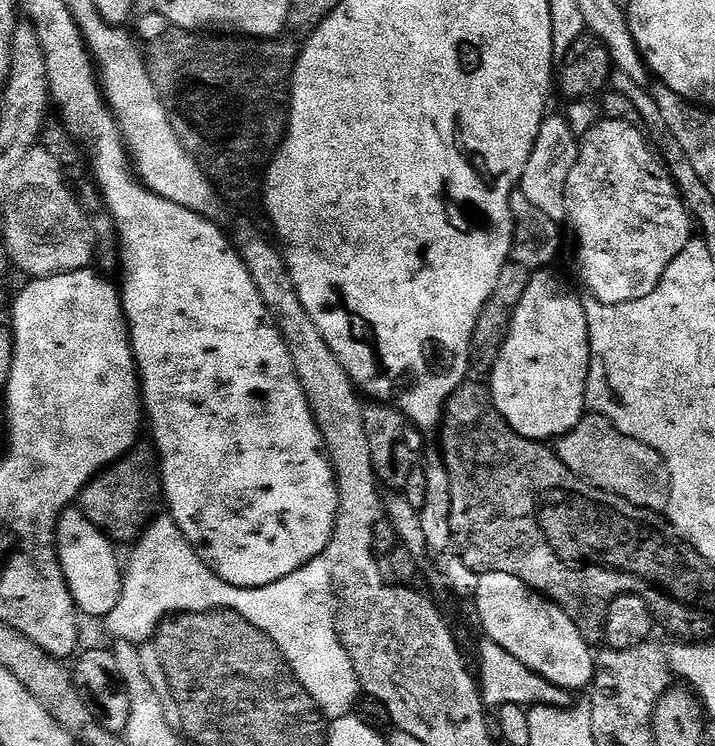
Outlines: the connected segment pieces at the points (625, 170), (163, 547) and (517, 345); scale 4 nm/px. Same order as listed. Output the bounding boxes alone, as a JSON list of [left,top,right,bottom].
[[566,119,694,304],[102,514,362,722],[490,270,590,442]]

